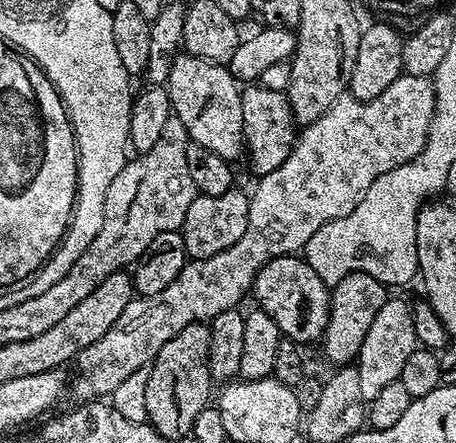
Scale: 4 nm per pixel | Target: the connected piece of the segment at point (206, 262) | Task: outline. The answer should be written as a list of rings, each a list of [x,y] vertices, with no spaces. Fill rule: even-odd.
[[[401,73],[400,78],[394,80],[394,84],[386,88],[386,92],[382,92],[382,96],[374,96],[374,100],[365,102],[355,98],[351,92],[345,92],[328,111],[318,116],[318,120],[303,127],[284,163],[257,181],[260,183],[257,184],[256,191],[251,191],[248,199],[250,216],[242,240],[209,258],[185,262],[174,284],[162,288],[162,292],[152,298],[133,297],[132,302],[126,304],[126,312],[122,312],[122,316],[114,320],[114,328],[110,328],[110,332],[106,332],[102,340],[90,344],[90,348],[80,353],[80,375],[73,386],[71,383],[70,394],[72,390],[73,396],[80,398],[76,400],[84,404],[107,399],[114,388],[118,388],[118,384],[126,380],[126,376],[138,372],[138,368],[143,366],[151,367],[158,352],[162,352],[162,347],[174,340],[174,336],[178,336],[178,332],[182,332],[186,324],[207,323],[222,312],[237,309],[241,305],[240,297],[251,291],[256,274],[271,258],[281,258],[283,254],[295,255],[303,251],[310,236],[314,236],[314,232],[318,232],[322,224],[354,212],[362,196],[366,196],[366,188],[370,188],[370,184],[374,184],[378,176],[390,172],[390,168],[412,162],[426,144],[435,111],[436,87],[431,77]]]

